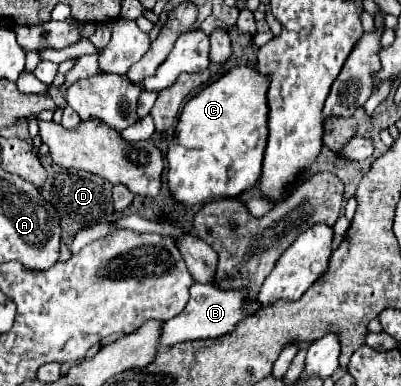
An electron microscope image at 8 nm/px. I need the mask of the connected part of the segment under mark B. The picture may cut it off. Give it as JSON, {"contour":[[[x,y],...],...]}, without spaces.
{"contour":[[[194,284],[190,288],[190,302],[186,304],[184,312],[174,316],[172,320],[166,320],[162,326],[160,346],[174,346],[186,340],[202,340],[202,338],[220,338],[226,336],[240,324],[240,320],[246,320],[252,316],[252,312],[258,312],[262,308],[260,300],[248,296],[248,290],[220,290],[212,284]]]}

